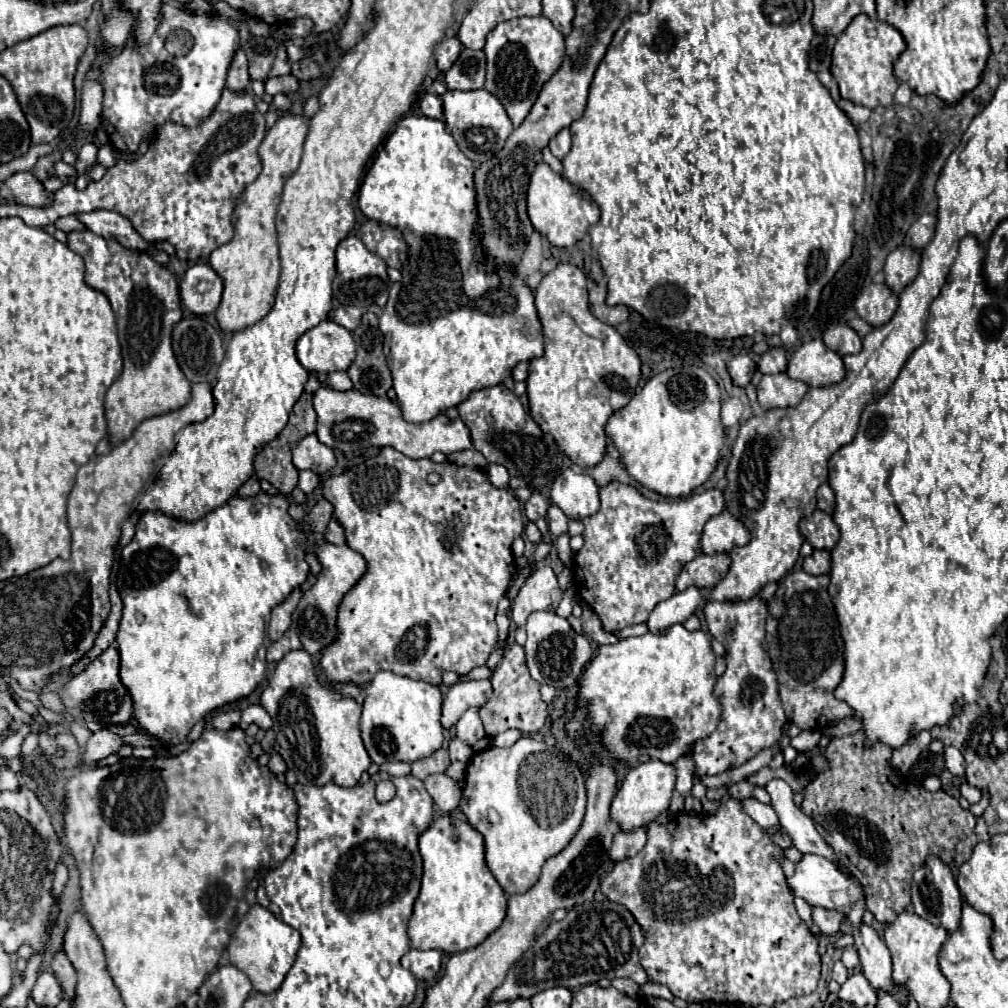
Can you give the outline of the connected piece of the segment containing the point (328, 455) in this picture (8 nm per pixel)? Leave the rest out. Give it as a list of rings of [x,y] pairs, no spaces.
[[[315,434],[305,436],[293,450],[293,464],[297,470],[313,470],[317,474],[327,474],[335,466],[333,450],[317,440]]]

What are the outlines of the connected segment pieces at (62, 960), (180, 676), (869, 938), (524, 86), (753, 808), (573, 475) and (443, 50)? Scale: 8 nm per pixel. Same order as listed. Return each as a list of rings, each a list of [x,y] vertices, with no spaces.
[[[57,952],[57,954],[53,954],[51,968],[53,968],[53,972],[55,972],[57,980],[61,982],[61,986],[63,986],[63,990],[65,990],[65,994],[67,994],[69,998],[73,998],[73,990],[75,990],[77,974],[75,974],[75,968],[73,968],[73,964],[69,962],[67,954],[65,954],[65,952]]]
[[[259,492],[259,494],[249,496],[249,498],[233,496],[233,498],[231,498],[229,502],[225,502],[223,506],[219,506],[217,510],[209,512],[205,518],[201,518],[201,520],[197,520],[197,522],[191,522],[191,524],[179,522],[179,520],[175,520],[175,518],[169,518],[169,516],[165,516],[165,514],[161,514],[161,512],[145,512],[145,514],[141,516],[141,520],[139,520],[137,526],[135,526],[135,536],[133,536],[133,540],[123,548],[123,554],[121,554],[121,568],[119,568],[119,574],[117,574],[117,588],[119,588],[119,594],[121,594],[121,598],[123,598],[123,616],[121,616],[121,622],[119,622],[117,644],[119,644],[119,654],[121,654],[121,672],[119,672],[119,676],[121,676],[121,682],[127,686],[129,694],[131,694],[131,698],[133,698],[135,718],[137,718],[139,726],[141,726],[147,734],[157,736],[157,738],[161,738],[161,740],[167,740],[169,746],[181,744],[181,742],[187,740],[187,734],[189,734],[189,730],[193,728],[195,722],[203,720],[211,710],[215,710],[215,708],[219,708],[219,706],[223,706],[223,704],[229,704],[229,702],[235,702],[235,700],[239,700],[239,698],[249,696],[249,694],[257,688],[257,684],[264,681],[267,663],[266,647],[263,646],[263,642],[265,642],[265,626],[267,626],[267,622],[269,622],[269,612],[273,610],[273,606],[281,604],[295,588],[299,588],[299,586],[307,580],[307,576],[309,576],[309,564],[307,564],[307,560],[305,560],[305,546],[307,546],[307,534],[305,534],[305,532],[299,528],[299,524],[289,516],[289,498],[283,496],[283,494],[273,494],[273,496],[269,496],[269,494],[265,494],[265,492]]]
[[[855,902],[853,910],[849,914],[849,924],[853,928],[855,948],[861,958],[861,972],[867,976],[871,986],[875,990],[885,990],[889,994],[897,994],[897,990],[905,990],[905,984],[895,986],[891,978],[891,956],[885,946],[885,942],[879,938],[879,934],[861,922],[861,916],[865,912],[865,902]]]
[[[545,16],[517,18],[501,22],[489,34],[483,50],[487,54],[485,90],[495,94],[503,102],[513,126],[519,126],[531,110],[533,102],[537,100],[541,86],[553,76],[563,60],[563,34]]]
[[[747,798],[743,800],[743,808],[745,812],[765,830],[781,830],[779,826],[779,818],[775,814],[775,810],[769,804],[761,804],[755,798]]]
[[[567,468],[553,482],[551,502],[569,518],[581,520],[599,510],[599,486],[589,474],[577,474],[573,468]]]
[[[445,38],[437,48],[435,48],[435,60],[437,60],[437,68],[441,72],[447,72],[453,62],[457,60],[461,52],[461,42],[459,38]]]

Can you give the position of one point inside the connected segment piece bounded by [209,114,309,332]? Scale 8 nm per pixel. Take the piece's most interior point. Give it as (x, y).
(249, 265)

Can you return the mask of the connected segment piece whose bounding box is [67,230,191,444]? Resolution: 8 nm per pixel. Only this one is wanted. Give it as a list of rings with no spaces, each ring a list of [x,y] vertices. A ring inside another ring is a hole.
[[[89,230],[69,232],[67,246],[85,260],[85,282],[103,292],[115,312],[123,350],[123,372],[107,390],[105,416],[109,436],[113,444],[117,444],[129,438],[139,422],[177,410],[185,406],[191,396],[191,384],[185,374],[181,374],[171,348],[173,326],[183,318],[179,286],[173,272],[157,266],[149,254],[129,250]]]

